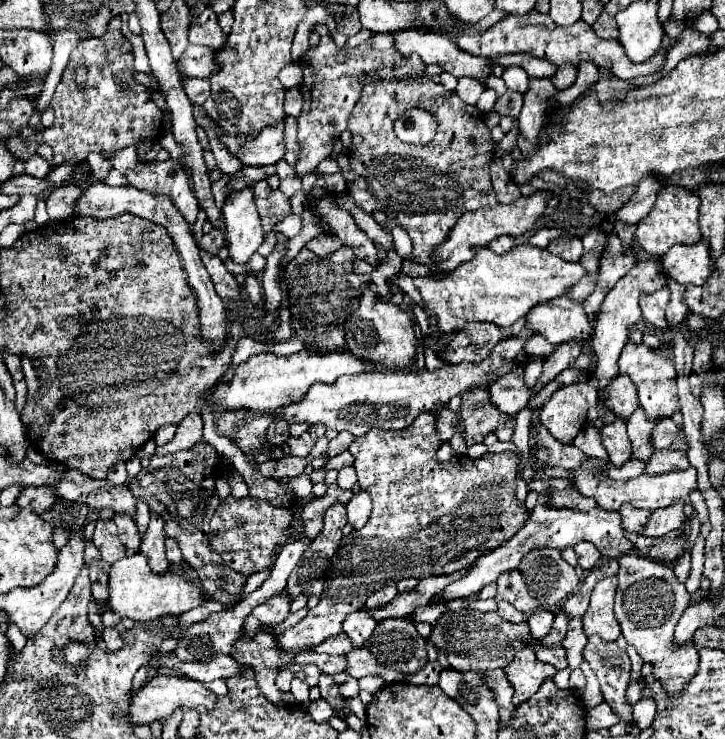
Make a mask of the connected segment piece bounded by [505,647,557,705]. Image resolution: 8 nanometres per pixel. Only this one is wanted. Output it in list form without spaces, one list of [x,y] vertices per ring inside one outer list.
[[[523,647],[513,657],[513,661],[505,667],[505,675],[515,691],[513,705],[521,705],[531,695],[535,695],[539,685],[543,683],[543,679],[553,677],[555,673],[557,673],[557,669],[553,665],[537,661],[535,651],[531,651],[529,647]]]

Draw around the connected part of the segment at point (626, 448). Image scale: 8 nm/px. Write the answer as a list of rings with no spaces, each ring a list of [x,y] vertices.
[[[615,419],[613,423],[603,425],[601,437],[603,437],[603,445],[607,449],[609,461],[615,467],[619,467],[619,465],[623,465],[623,463],[627,463],[631,459],[633,447],[631,447],[631,441],[627,437],[625,421],[623,419]]]

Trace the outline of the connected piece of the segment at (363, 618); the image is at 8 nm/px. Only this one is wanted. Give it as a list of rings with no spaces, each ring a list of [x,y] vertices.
[[[359,609],[359,611],[353,611],[347,615],[345,623],[343,623],[343,631],[349,635],[349,639],[361,647],[365,639],[369,639],[369,635],[373,633],[377,621],[369,615],[367,609]]]

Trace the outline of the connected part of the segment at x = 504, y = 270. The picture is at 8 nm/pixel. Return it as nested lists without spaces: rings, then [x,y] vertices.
[[[533,245],[513,247],[505,255],[495,255],[487,247],[473,247],[473,251],[473,259],[463,263],[459,271],[453,271],[443,279],[419,277],[413,281],[421,293],[425,311],[437,319],[441,333],[461,331],[469,321],[489,321],[507,329],[519,317],[525,317],[535,303],[563,295],[563,291],[585,275],[579,263],[563,261],[547,249]]]

